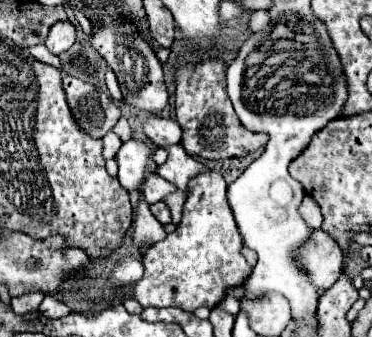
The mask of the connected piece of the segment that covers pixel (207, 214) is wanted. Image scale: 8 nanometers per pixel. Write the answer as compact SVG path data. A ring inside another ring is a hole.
M204 171L192 179L192 189L184 205L182 221L174 233L156 243L142 259L144 277L132 287L142 307L180 307L196 311L198 307L216 307L230 287L242 285L252 267L240 255L242 237L226 199L226 181L220 171Z

